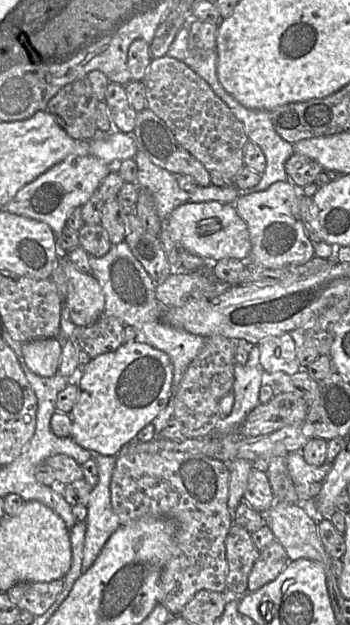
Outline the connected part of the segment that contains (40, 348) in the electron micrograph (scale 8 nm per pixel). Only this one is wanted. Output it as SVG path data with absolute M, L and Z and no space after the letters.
M61 337L29 340L22 344L22 354L27 367L40 377L58 373L61 357Z

